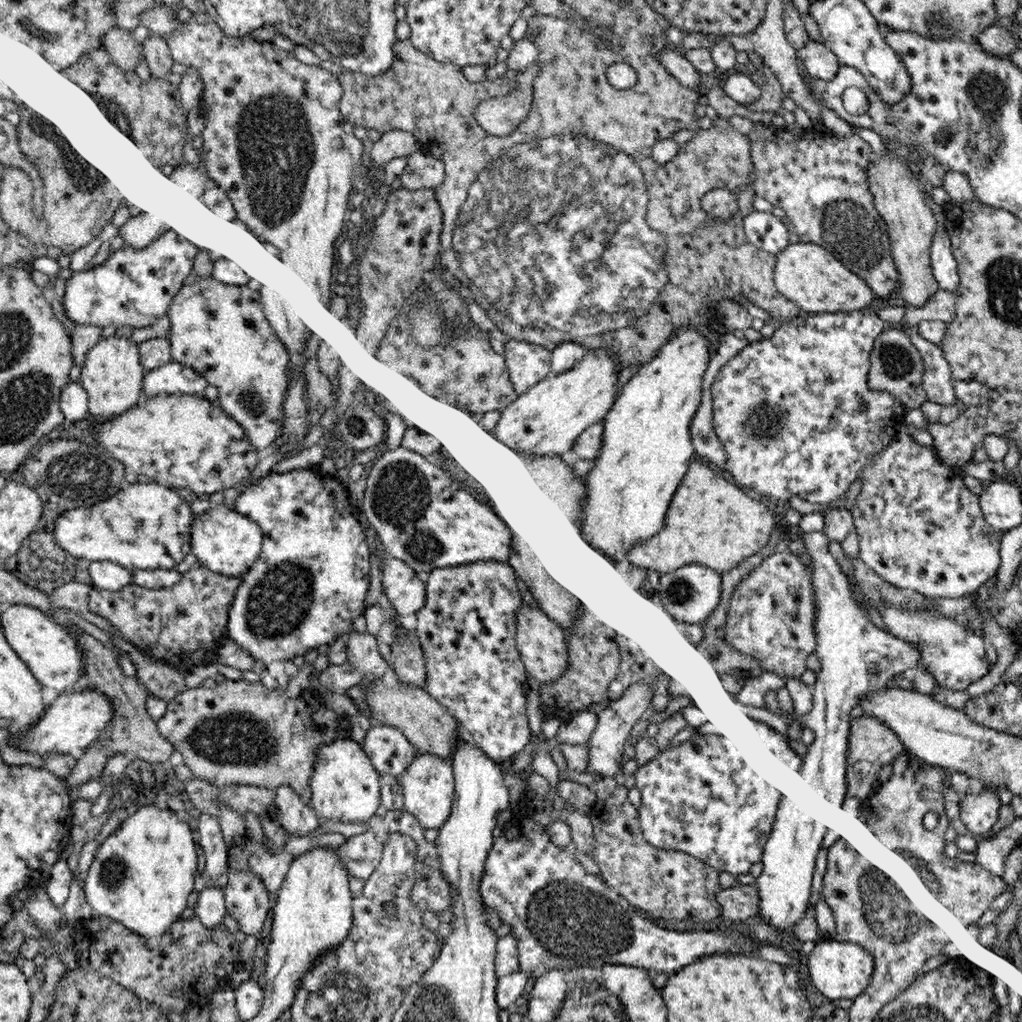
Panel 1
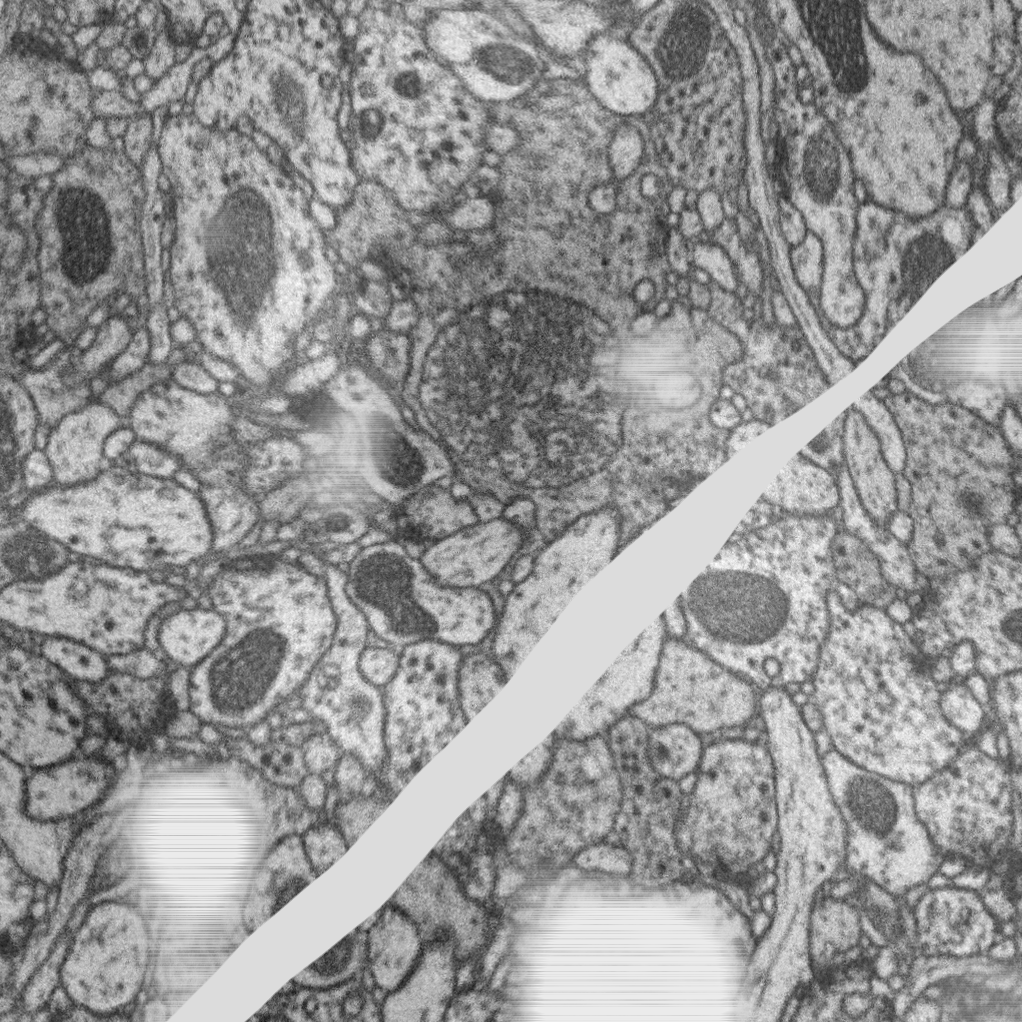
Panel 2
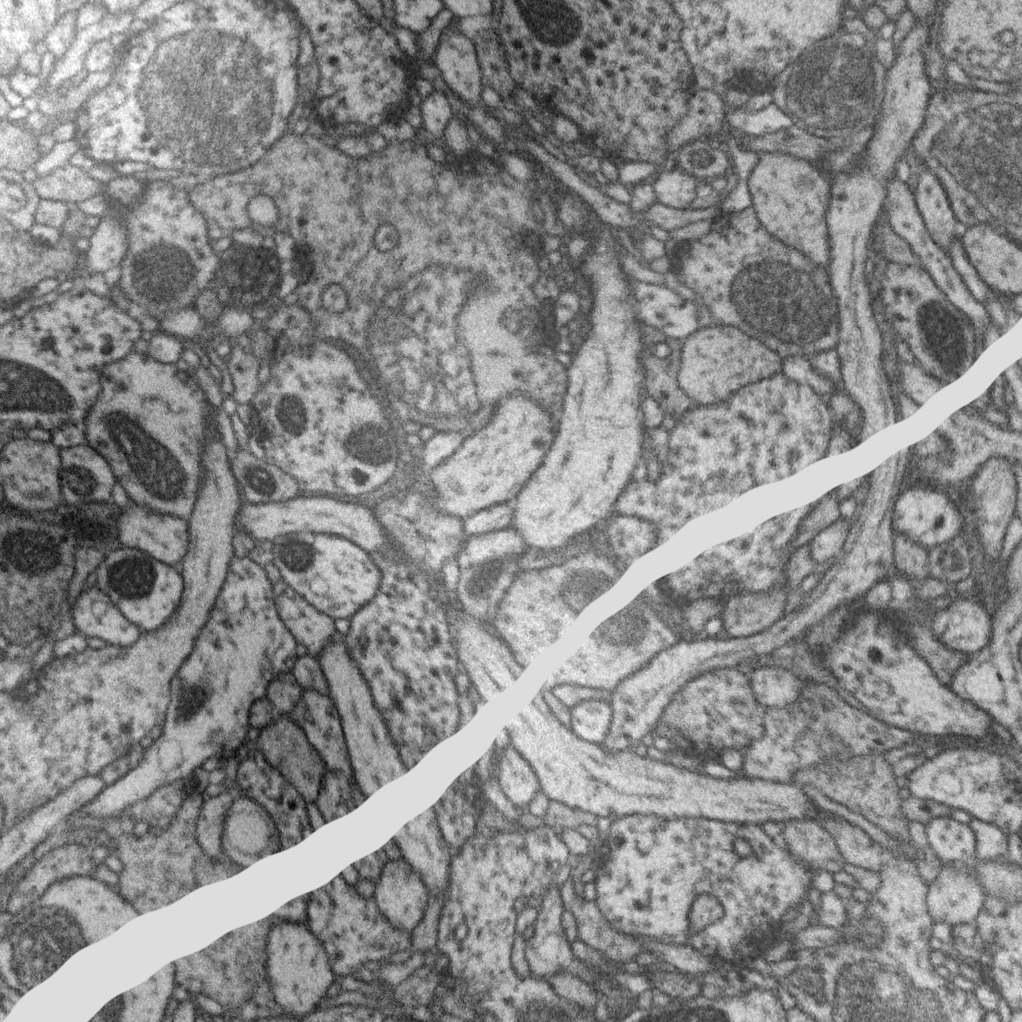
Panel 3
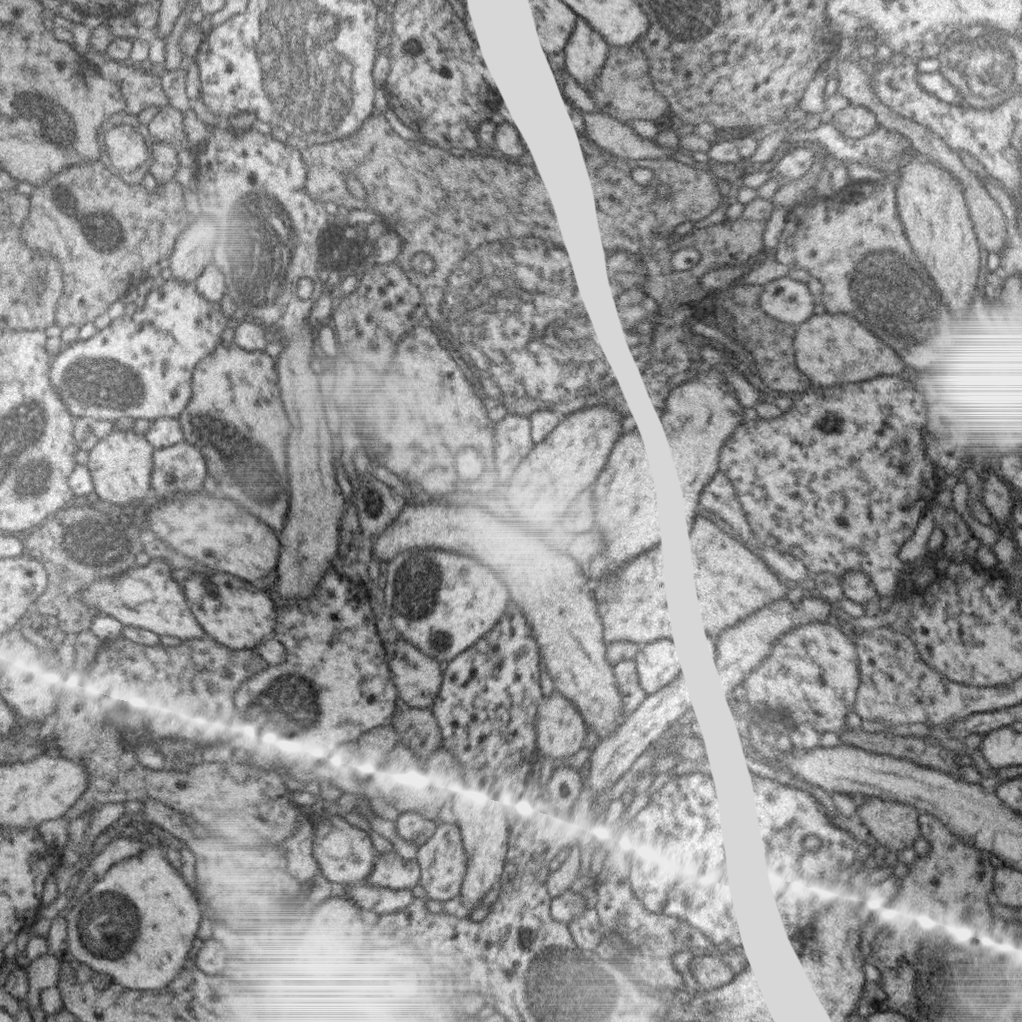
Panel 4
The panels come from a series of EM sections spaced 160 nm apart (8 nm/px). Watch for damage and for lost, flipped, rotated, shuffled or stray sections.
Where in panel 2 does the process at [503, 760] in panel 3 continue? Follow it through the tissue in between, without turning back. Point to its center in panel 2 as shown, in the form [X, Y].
[486, 694]

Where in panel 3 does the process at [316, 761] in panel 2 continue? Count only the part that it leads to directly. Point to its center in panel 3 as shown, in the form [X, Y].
[284, 693]

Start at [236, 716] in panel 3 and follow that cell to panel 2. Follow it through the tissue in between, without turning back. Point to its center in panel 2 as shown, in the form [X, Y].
[280, 635]

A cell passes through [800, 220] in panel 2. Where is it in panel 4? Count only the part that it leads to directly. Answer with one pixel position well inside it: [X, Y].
[859, 123]

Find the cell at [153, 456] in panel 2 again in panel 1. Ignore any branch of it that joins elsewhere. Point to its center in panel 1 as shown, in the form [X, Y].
[175, 379]

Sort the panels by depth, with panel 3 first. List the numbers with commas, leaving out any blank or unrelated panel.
3, 4, 1, 2

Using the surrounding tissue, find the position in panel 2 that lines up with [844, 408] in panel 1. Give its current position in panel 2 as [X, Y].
[818, 597]

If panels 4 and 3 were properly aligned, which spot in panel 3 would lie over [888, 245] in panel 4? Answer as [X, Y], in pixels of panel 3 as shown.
[758, 260]

